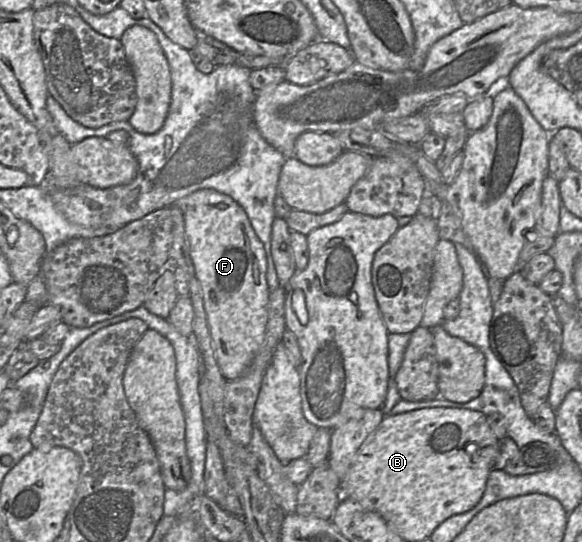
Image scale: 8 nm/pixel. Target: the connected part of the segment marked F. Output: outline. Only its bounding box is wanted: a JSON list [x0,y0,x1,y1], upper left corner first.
[175,189,269,381]

